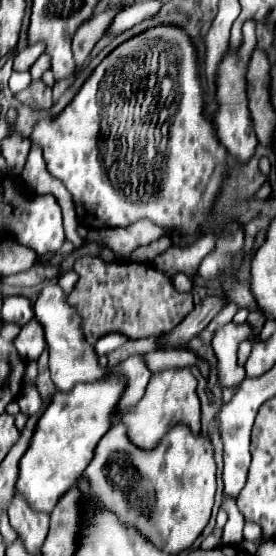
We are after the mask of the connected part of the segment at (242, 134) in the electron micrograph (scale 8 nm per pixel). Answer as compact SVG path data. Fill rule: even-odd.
M245 21L243 23L243 47L239 49L239 53L235 55L225 55L225 59L219 65L219 79L217 79L217 99L221 103L217 117L215 117L215 125L217 125L217 139L219 143L227 149L229 155L235 155L239 165L245 165L257 147L257 137L253 131L253 123L249 117L249 109L247 109L247 93L245 93L245 69L249 63L249 55L256 47L256 22Z

